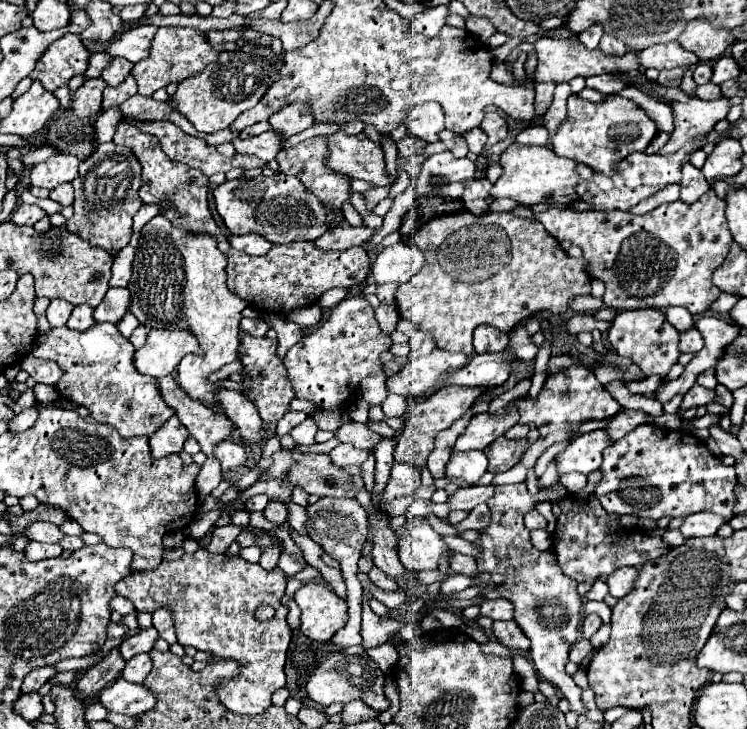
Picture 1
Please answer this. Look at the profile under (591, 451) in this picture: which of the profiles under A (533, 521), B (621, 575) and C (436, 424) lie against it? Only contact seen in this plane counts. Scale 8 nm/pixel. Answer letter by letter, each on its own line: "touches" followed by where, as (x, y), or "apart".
A: apart
B: apart
C: apart

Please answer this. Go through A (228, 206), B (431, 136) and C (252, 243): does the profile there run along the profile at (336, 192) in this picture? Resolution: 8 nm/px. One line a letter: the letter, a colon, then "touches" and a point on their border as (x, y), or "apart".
A: touches (310, 193)
B: apart
C: apart

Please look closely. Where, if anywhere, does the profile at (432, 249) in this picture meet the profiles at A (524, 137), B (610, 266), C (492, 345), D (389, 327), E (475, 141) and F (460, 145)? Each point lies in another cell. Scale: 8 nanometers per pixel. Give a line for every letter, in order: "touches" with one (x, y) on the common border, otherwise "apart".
A: apart
B: touches (546, 231)
C: touches (481, 325)
D: touches (397, 311)
E: apart
F: apart

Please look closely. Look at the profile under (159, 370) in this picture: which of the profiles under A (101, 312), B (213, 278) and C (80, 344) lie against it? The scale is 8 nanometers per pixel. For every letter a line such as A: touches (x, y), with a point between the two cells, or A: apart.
A: apart
B: touches (197, 342)
C: touches (137, 368)

